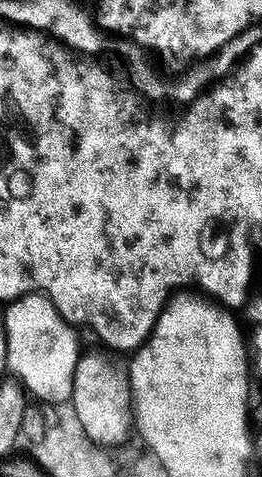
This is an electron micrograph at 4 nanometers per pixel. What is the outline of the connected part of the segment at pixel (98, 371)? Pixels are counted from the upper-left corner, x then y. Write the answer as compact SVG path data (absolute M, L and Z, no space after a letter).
M101 354L80 355L74 370L74 388L70 402L73 403L79 422L86 436L103 448L123 441L130 428L131 432L131 397L128 381L119 378L114 366Z

